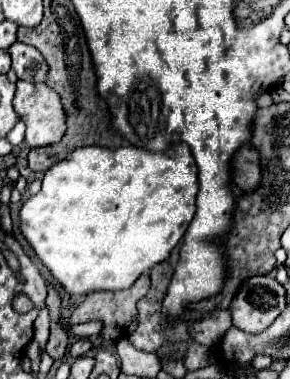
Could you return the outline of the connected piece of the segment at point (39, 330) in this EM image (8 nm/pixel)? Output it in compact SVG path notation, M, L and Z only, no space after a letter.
M40 308L40 314L38 314L38 318L34 320L34 338L38 340L40 350L44 348L46 340L48 340L48 322L50 322L48 310L46 310L46 308Z

